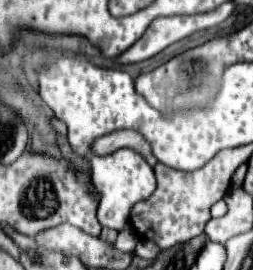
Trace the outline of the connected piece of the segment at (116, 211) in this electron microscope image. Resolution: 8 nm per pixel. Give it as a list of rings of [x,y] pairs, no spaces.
[[[68,137],[72,149],[88,159],[90,165],[90,173],[92,173],[92,183],[94,187],[100,191],[100,205],[98,205],[98,221],[102,227],[110,227],[116,231],[122,231],[124,225],[128,223],[128,215],[134,203],[144,201],[146,197],[150,197],[156,189],[156,177],[152,167],[146,163],[146,159],[142,155],[138,155],[132,149],[118,149],[110,155],[96,155],[92,151],[92,143],[98,137]]]

